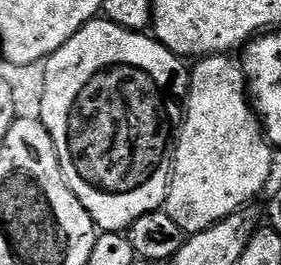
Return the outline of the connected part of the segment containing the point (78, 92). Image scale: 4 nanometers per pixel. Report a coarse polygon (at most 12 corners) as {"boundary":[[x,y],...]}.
{"boundary":[[99,16],[40,121],[102,232],[163,209],[187,63]]}

